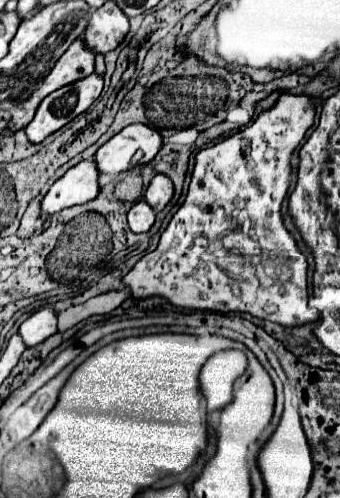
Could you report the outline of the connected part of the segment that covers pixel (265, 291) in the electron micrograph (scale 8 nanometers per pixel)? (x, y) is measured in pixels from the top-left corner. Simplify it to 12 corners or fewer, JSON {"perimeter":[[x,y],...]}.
{"perimeter":[[315,100],[195,156],[133,298],[319,320],[281,206]]}

